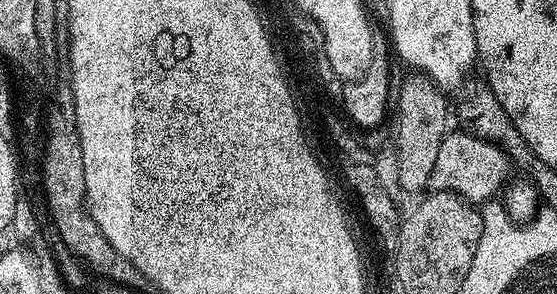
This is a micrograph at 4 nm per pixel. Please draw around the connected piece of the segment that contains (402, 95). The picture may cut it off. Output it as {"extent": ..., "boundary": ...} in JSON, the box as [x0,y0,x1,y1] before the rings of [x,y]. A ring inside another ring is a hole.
{"extent":[395,75,449,194],"boundary":[[[409,75],[401,85],[401,90],[395,93],[395,113],[397,109],[397,149],[395,149],[398,163],[398,183],[406,193],[420,194],[428,186],[431,171],[434,170],[435,159],[438,158],[440,144],[443,143],[449,125],[449,105],[446,94],[434,85],[430,77],[424,75]]]}

